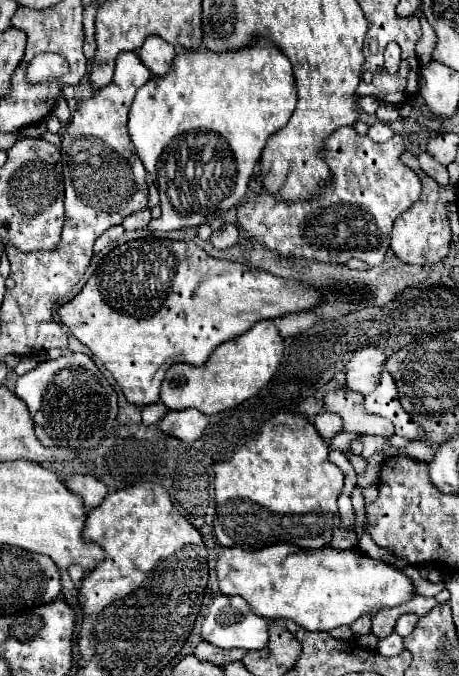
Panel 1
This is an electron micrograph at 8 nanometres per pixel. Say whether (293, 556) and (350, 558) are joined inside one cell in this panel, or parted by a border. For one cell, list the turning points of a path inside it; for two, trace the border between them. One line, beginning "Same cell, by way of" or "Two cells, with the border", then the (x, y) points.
Same cell, by way of (322, 556)

